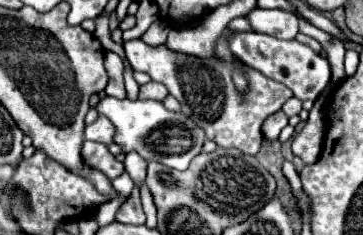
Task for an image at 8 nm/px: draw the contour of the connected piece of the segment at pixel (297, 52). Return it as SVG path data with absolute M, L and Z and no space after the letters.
M235 32L229 40L231 52L241 58L247 66L259 70L267 78L285 84L291 88L295 98L303 100L317 100L317 96L325 90L325 86L331 80L331 66L329 60L309 46L297 42L297 40L279 40L269 34L259 34L259 32Z

